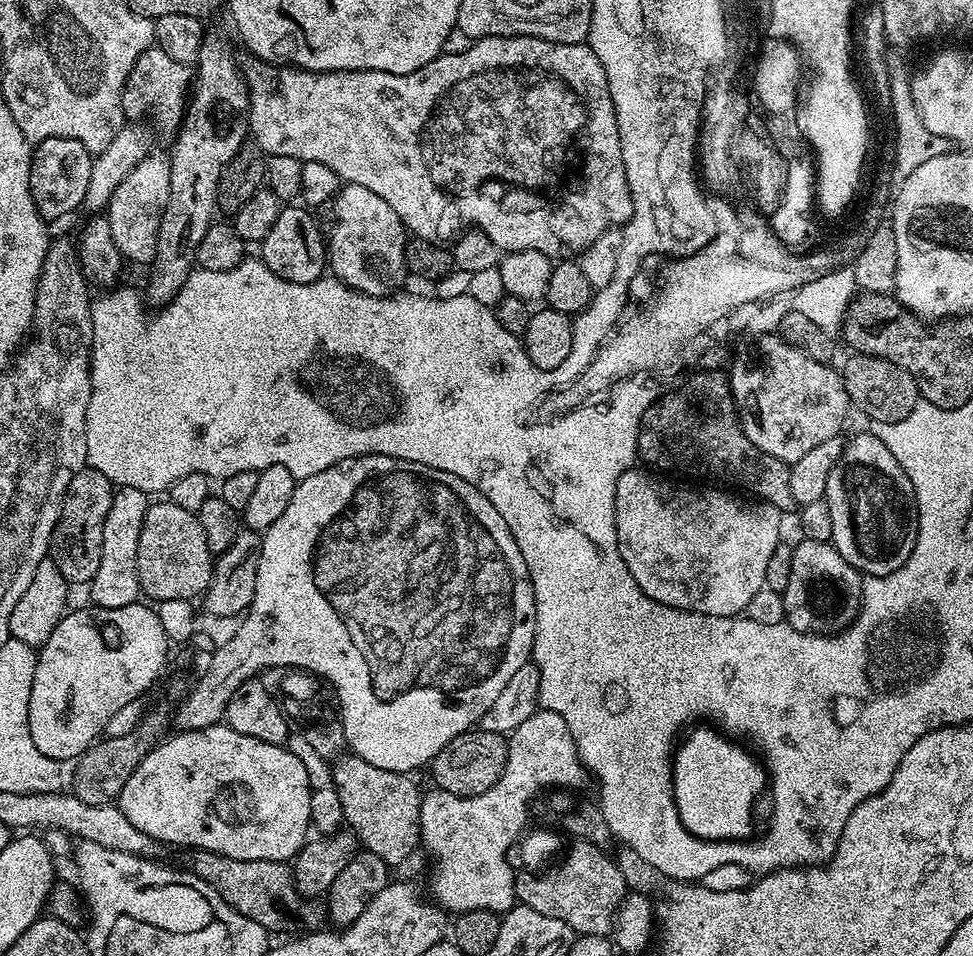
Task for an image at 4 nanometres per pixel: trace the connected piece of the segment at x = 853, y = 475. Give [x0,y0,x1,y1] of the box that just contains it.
[824,431,918,576]

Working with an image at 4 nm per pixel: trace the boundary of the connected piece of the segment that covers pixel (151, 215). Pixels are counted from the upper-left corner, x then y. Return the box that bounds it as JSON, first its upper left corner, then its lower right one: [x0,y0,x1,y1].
[106,154,169,265]

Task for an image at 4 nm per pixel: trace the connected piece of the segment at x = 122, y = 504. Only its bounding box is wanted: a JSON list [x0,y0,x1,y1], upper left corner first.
[91,487,150,608]

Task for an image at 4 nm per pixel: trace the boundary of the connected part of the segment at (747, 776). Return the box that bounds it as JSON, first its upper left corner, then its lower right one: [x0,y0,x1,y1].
[672,727,766,840]

